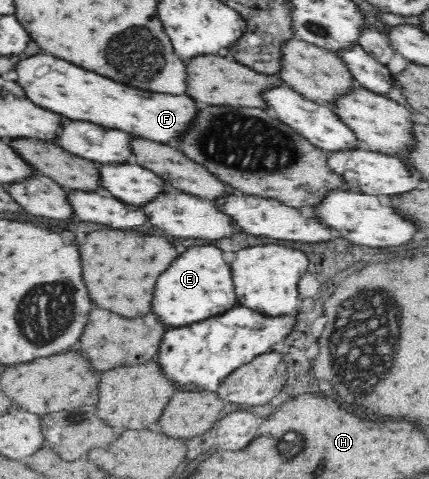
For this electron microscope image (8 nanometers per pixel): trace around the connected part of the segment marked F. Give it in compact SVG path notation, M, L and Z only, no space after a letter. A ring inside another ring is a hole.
M38 54L32 58L20 60L16 66L18 81L24 84L28 96L62 116L72 120L94 122L106 128L116 128L124 132L138 134L142 138L170 144L180 142L184 134L188 134L196 118L200 114L200 106L188 94L168 94L168 92L150 92L136 88L136 85L124 84L124 81L112 80L108 76L100 76L98 72L84 70L76 64L68 64L66 60L54 58L50 54Z

